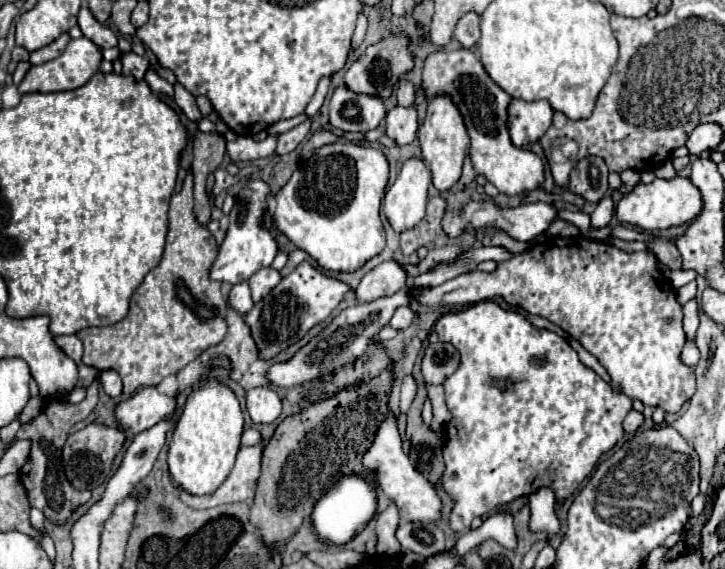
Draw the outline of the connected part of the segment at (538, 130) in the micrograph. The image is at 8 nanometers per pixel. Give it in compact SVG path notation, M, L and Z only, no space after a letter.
M513 98L507 108L507 128L515 146L537 142L551 126L553 108L547 100L525 102Z

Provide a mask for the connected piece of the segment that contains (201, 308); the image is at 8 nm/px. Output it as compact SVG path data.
M189 174L183 190L171 198L165 254L135 290L127 318L111 326L83 328L77 332L85 346L83 364L99 372L119 372L123 394L131 396L145 386L157 386L165 376L177 374L209 346L219 344L227 334L227 302L221 294L221 284L209 280L209 268L215 258L215 236L197 220L193 208L193 176Z

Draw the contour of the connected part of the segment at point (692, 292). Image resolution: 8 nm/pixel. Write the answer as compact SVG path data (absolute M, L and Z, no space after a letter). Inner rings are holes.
M694 280L688 283L687 285L676 290L676 297L678 302L681 305L684 305L689 300L694 298L696 296L696 293L697 293L697 284L696 281Z

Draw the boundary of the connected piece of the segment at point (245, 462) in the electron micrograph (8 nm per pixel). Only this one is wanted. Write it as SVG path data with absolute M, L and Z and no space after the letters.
M263 438L257 446L239 448L237 462L229 478L213 496L191 496L179 490L181 500L191 508L211 508L211 506L231 504L231 502L249 502L255 496L255 486L261 474L261 456L265 446L267 446L267 440Z

